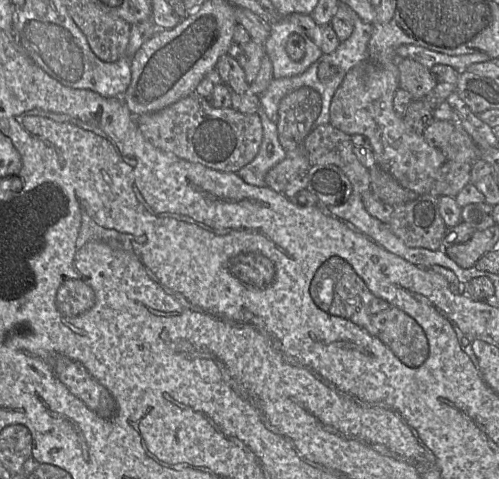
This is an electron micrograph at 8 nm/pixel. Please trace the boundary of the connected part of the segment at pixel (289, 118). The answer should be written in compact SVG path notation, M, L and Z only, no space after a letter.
M301 87L281 99L278 109L278 139L285 151L302 147L305 138L314 129L322 108L320 94L310 87Z

